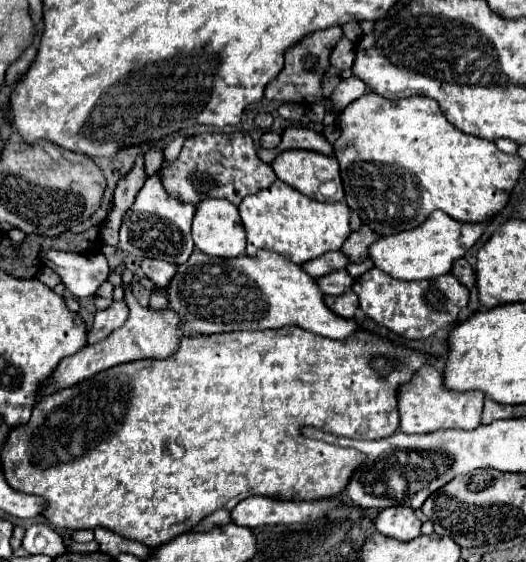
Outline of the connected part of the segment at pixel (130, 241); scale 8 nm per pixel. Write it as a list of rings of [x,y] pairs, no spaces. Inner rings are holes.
[[[155,173],[145,181],[141,191],[137,193],[133,207],[125,213],[123,225],[119,231],[119,245],[117,247],[103,245],[101,253],[111,255],[115,251],[127,251],[135,257],[153,257],[153,259],[163,259],[177,265],[185,263],[195,249],[191,239],[193,215],[195,215],[195,207],[167,195],[163,189],[163,183],[159,181],[159,173]]]

